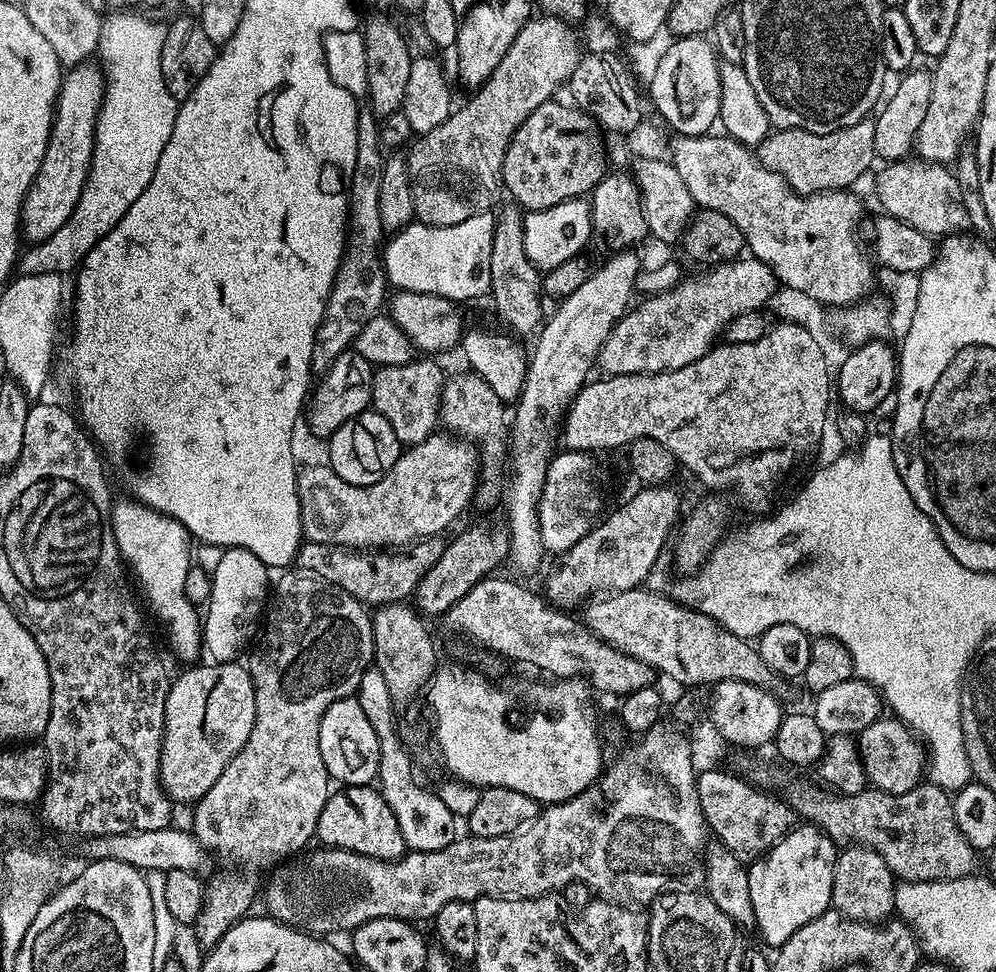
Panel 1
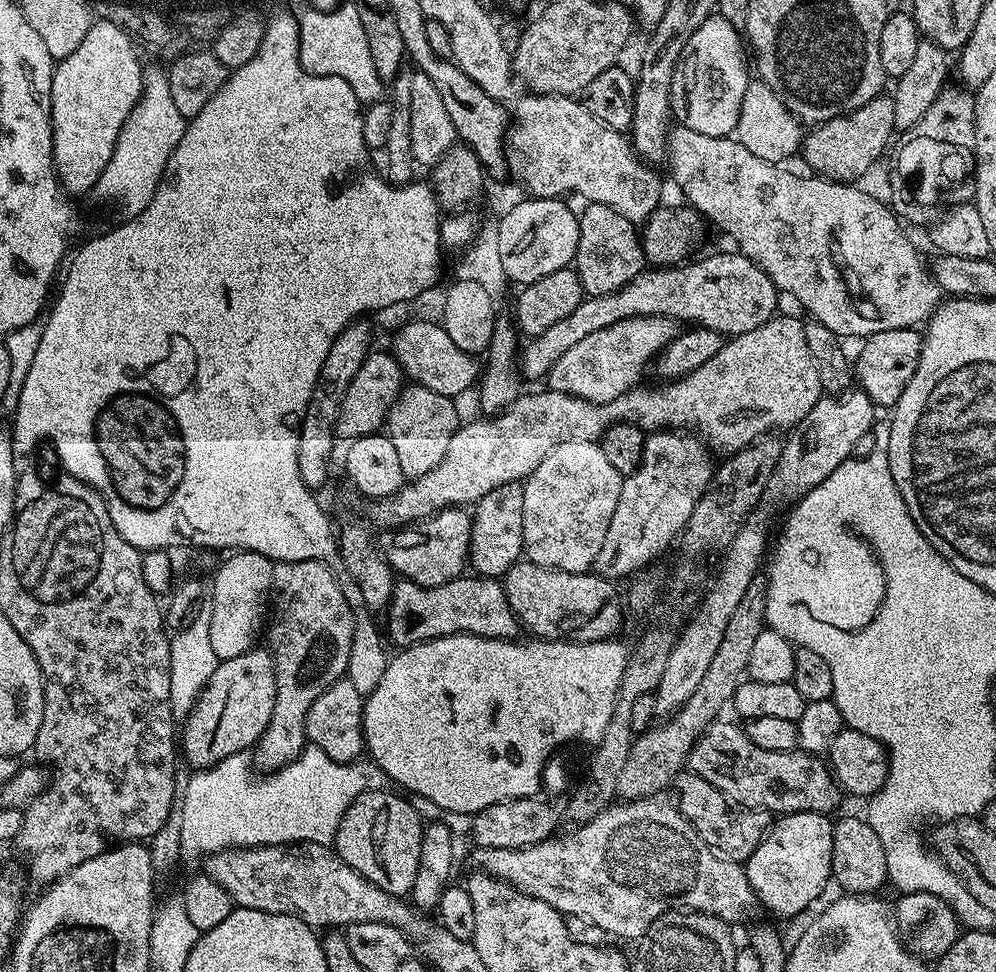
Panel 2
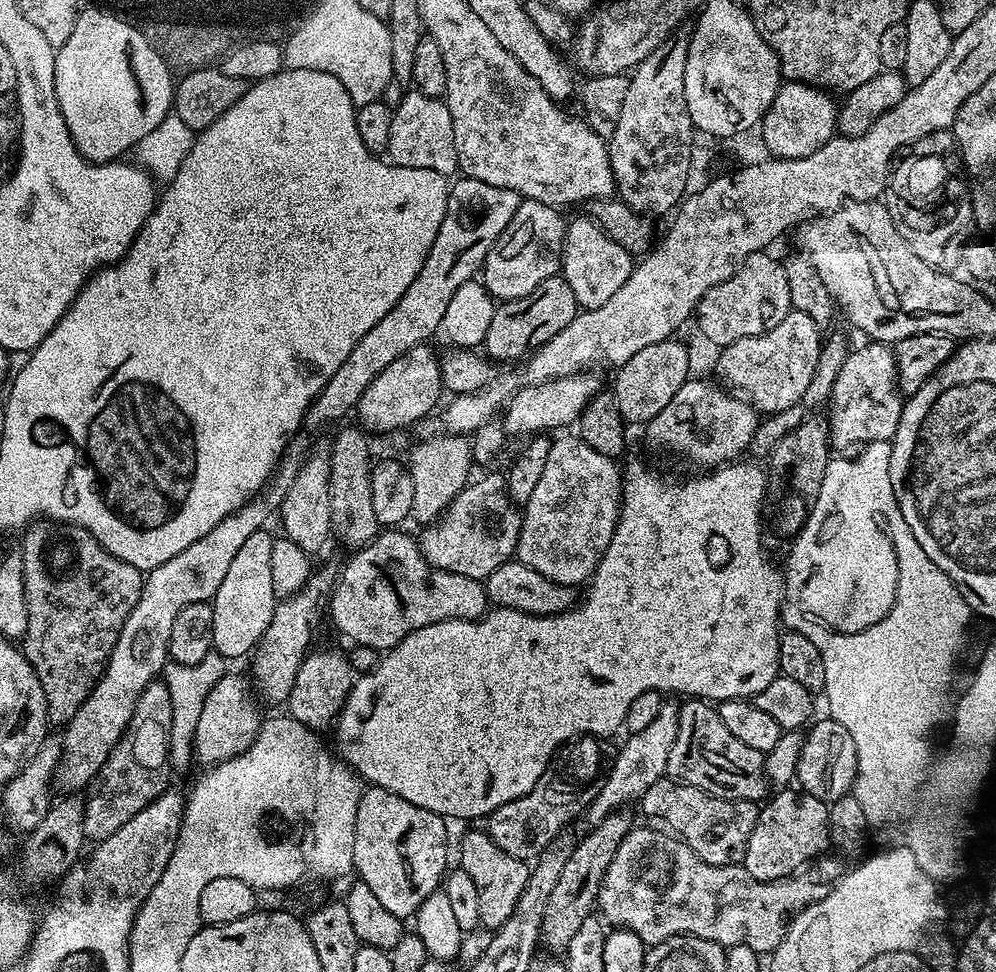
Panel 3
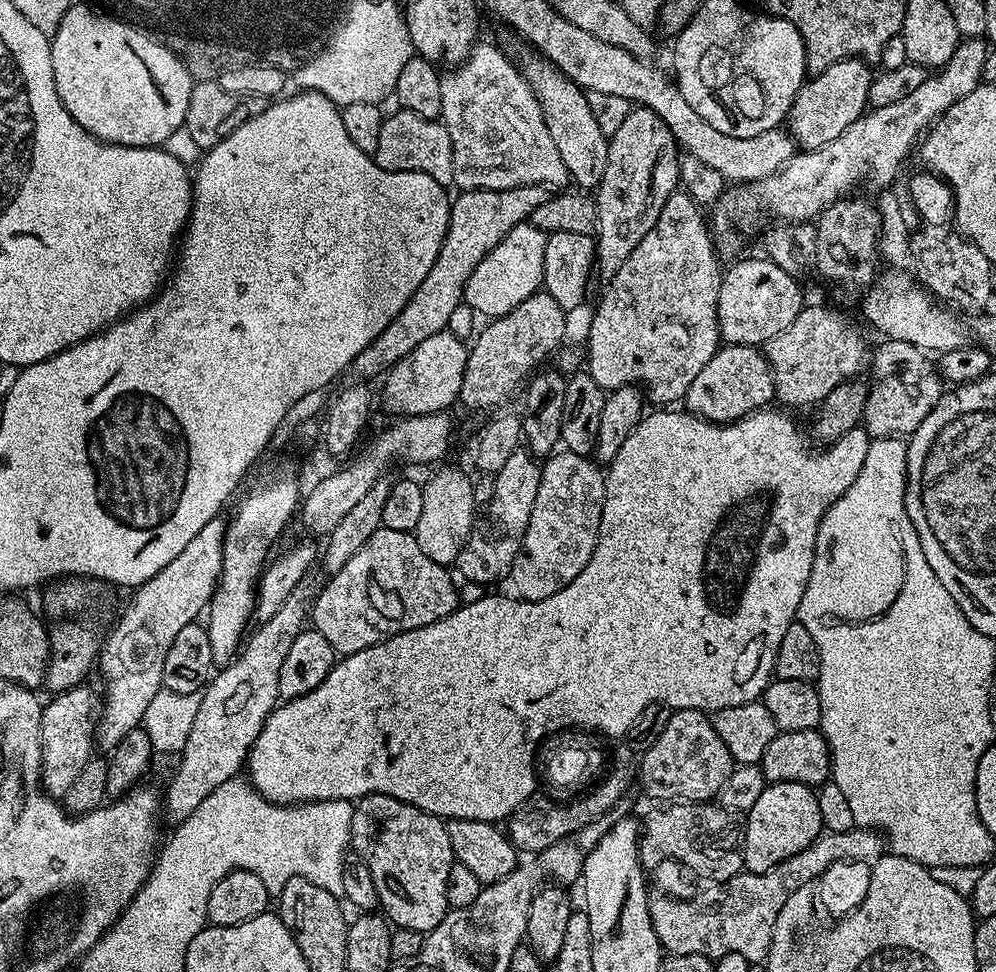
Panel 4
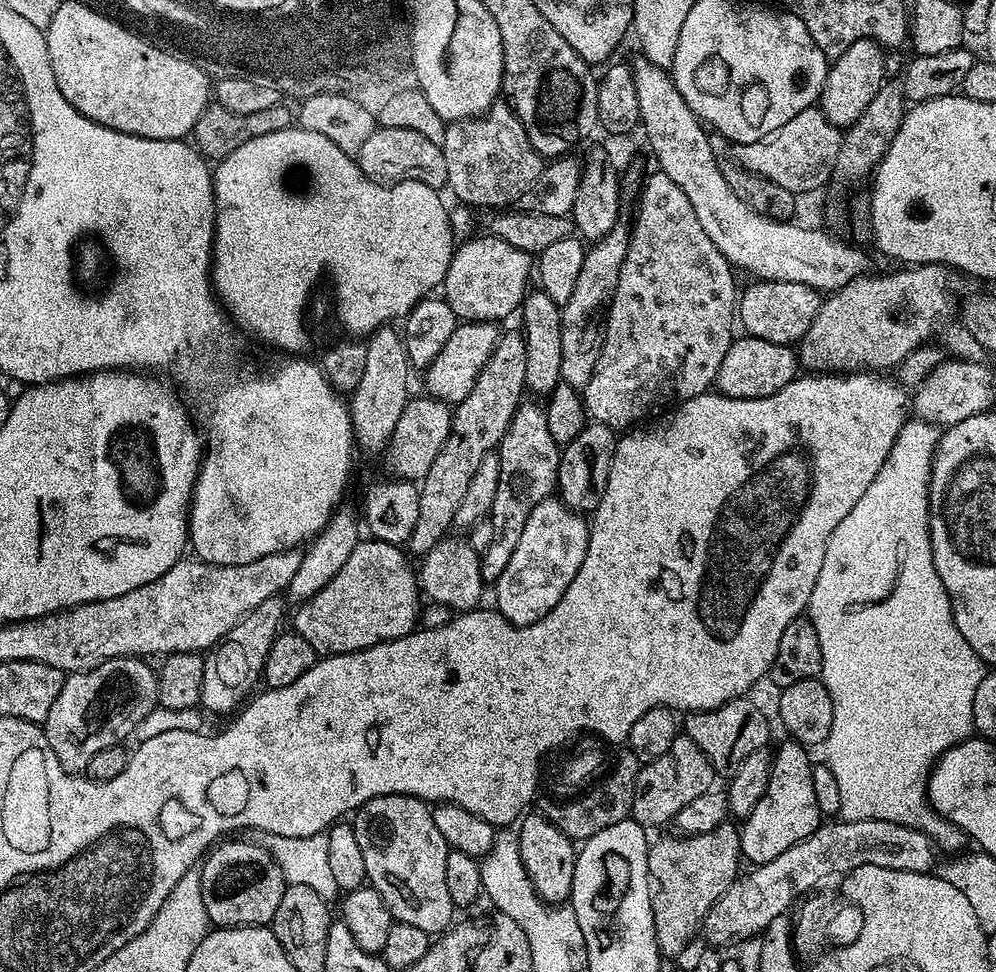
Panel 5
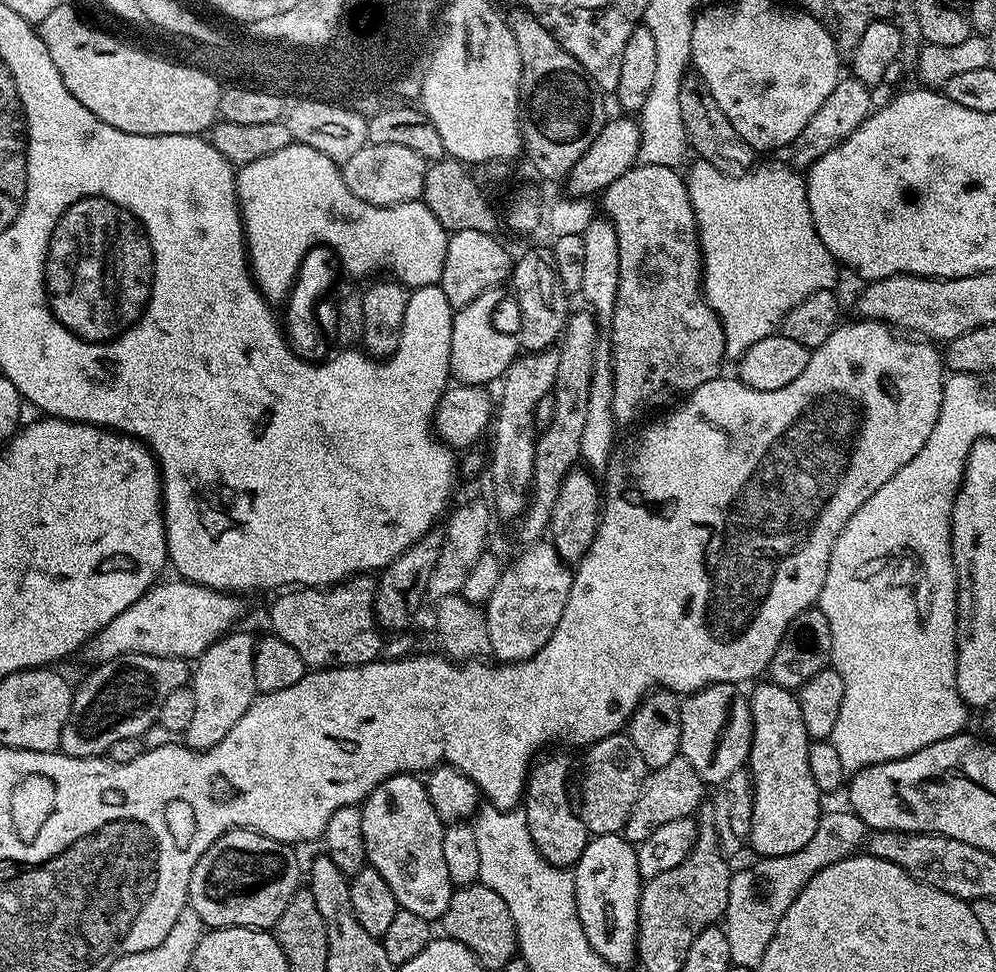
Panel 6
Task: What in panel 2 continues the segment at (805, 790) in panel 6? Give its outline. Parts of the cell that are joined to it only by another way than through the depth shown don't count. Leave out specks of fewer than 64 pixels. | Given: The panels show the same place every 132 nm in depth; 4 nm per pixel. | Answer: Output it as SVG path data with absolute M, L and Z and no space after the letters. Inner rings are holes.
M790 812L779 817L771 825L764 841L750 854L744 864L744 873L748 876L757 901L766 904L778 916L796 916L804 912L824 892L824 887L832 880L832 837L833 821L822 812Z

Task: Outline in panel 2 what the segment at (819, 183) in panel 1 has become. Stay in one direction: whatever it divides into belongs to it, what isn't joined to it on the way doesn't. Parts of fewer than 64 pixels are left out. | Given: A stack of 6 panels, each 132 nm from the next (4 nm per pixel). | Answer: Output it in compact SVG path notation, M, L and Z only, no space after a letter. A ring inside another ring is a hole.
M891 95L875 96L866 106L817 124L802 141L802 157L813 168L813 173L829 180L856 182L859 176L867 177L876 167L880 155L888 148L888 139L896 128L894 102Z

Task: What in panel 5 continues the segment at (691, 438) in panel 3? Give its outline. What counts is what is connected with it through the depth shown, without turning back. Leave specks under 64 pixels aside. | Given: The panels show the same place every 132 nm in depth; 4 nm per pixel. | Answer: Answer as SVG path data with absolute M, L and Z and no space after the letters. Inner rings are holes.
M747 334L741 337L741 340L740 337L733 339L730 350L726 350L726 358L722 358L722 366L718 366L715 391L730 398L766 398L778 394L782 386L796 379L798 356L789 345L766 342Z

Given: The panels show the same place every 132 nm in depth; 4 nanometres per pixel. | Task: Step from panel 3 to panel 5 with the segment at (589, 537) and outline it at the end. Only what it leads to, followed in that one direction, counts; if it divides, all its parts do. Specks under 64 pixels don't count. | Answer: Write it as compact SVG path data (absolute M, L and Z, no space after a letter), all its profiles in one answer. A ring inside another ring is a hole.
M549 498L538 502L526 518L526 527L522 529L522 538L518 538L518 547L506 570L495 580L495 611L501 612L511 624L525 628L542 619L566 594L566 586L574 582L574 574L582 566L588 549L589 521L581 513L570 510L559 498Z

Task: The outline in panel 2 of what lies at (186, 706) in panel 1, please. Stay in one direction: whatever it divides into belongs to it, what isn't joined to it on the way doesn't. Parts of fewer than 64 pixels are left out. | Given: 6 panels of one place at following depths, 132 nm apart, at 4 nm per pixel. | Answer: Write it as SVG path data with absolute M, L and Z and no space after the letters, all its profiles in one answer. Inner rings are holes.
M253 646L246 654L238 654L238 658L221 660L209 678L208 684L201 691L196 704L182 724L182 756L189 760L193 769L209 768L222 758L230 758L230 754L248 752L260 741L260 735L266 730L270 718L274 714L274 694L276 679L274 678L274 662L271 651L267 647Z

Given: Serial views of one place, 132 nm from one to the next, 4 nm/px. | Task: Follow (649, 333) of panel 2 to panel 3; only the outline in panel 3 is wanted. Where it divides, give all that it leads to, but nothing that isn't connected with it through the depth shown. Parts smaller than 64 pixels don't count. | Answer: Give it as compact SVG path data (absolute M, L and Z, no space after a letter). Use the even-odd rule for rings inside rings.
M585 370L576 372L572 376L563 376L550 382L542 382L534 386L520 388L512 395L512 399L508 401L502 412L502 421L507 435L512 438L514 436L528 438L533 434L539 433L541 430L552 430L548 428L564 428L567 424L575 425L579 421L582 410L595 398L596 393L601 391L602 384L600 384L598 373L599 371L596 370Z

